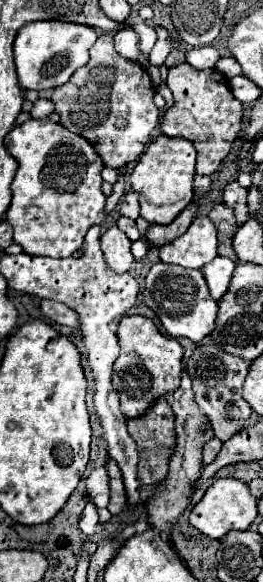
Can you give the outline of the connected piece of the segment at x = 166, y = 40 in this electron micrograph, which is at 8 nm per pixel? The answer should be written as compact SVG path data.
M154 27L154 31L156 31L156 35L158 35L158 41L156 41L154 49L150 51L150 63L162 67L164 59L166 59L168 53L172 51L172 39L170 39L170 33L168 33L164 27Z

